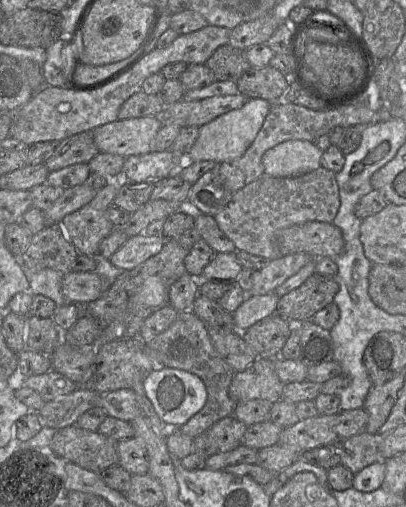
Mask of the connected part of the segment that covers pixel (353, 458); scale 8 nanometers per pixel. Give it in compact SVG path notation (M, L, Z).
M361 432L347 438L343 450L340 451L341 465L356 474L381 460L379 458L379 439L368 432Z

